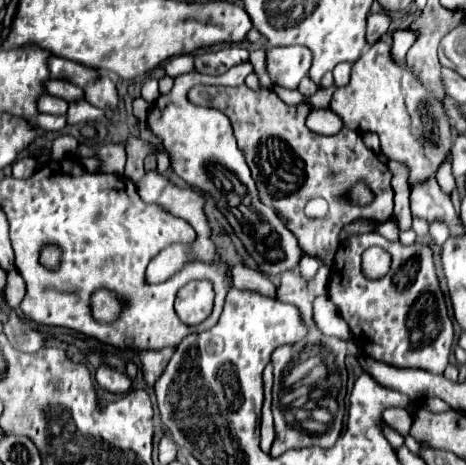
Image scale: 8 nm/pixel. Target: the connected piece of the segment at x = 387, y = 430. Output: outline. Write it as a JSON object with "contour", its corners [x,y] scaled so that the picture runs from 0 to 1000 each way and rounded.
{"contour":[[[822,908],[822,938],[839,951],[839,959],[843,959],[843,963],[865,959],[865,938],[861,938],[852,925],[843,925],[839,916],[830,916],[826,908]]]}

